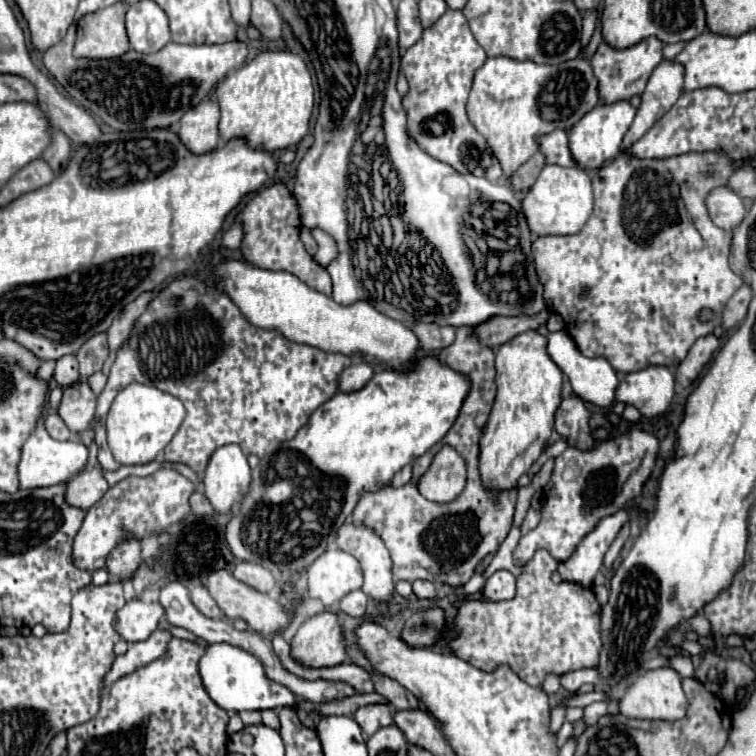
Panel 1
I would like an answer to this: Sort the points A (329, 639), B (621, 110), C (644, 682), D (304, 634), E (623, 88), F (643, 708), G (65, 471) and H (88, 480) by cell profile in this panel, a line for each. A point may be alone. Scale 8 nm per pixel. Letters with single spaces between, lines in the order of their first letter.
A D
B
C F
E
G
H

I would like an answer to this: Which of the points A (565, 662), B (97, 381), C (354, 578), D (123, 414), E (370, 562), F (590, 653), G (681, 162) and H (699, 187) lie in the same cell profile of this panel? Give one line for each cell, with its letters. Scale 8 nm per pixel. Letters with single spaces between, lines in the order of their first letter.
A F
B
C
D
E
G H

